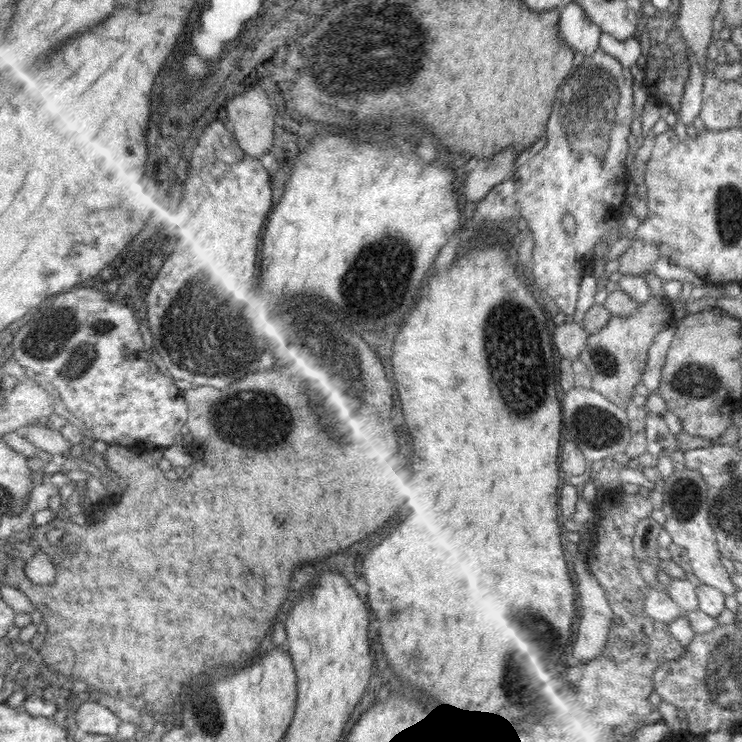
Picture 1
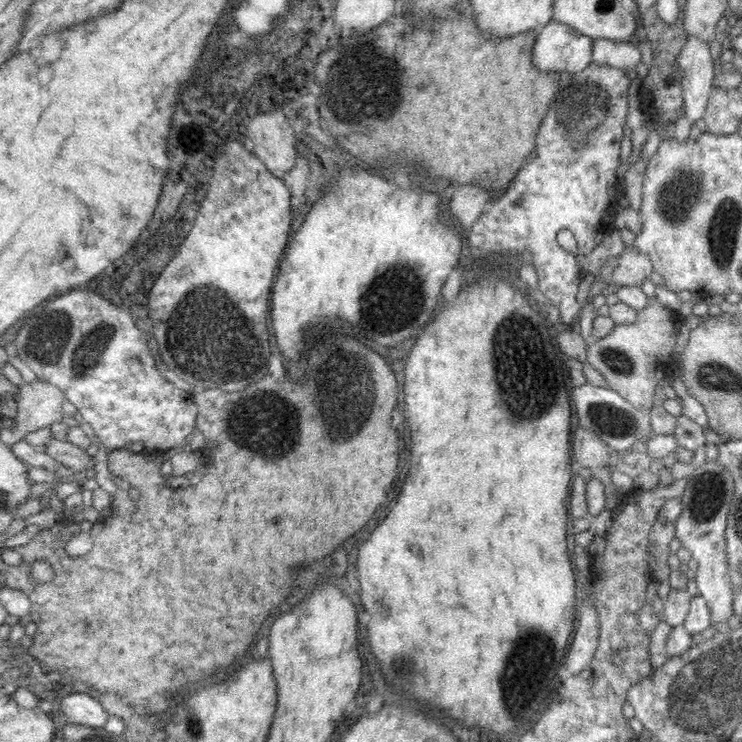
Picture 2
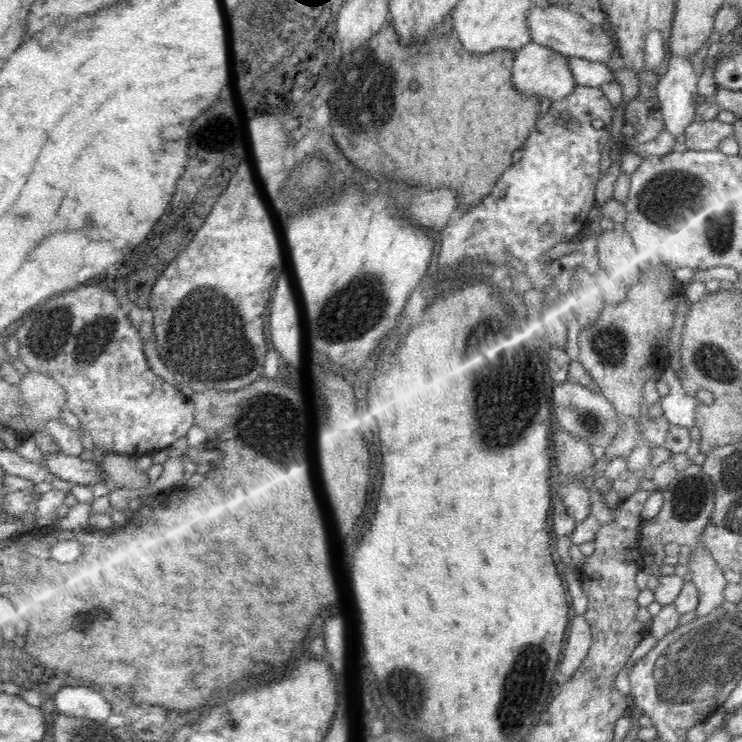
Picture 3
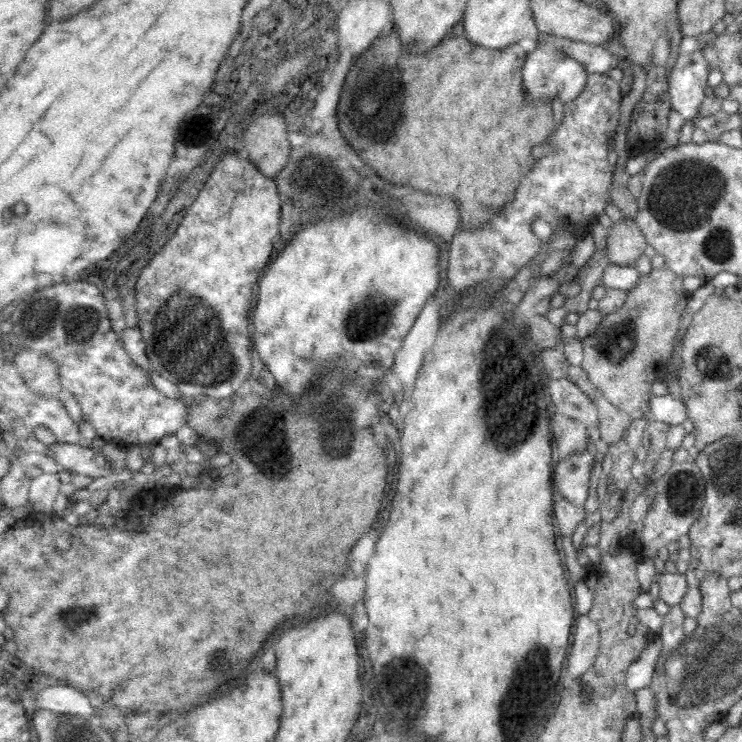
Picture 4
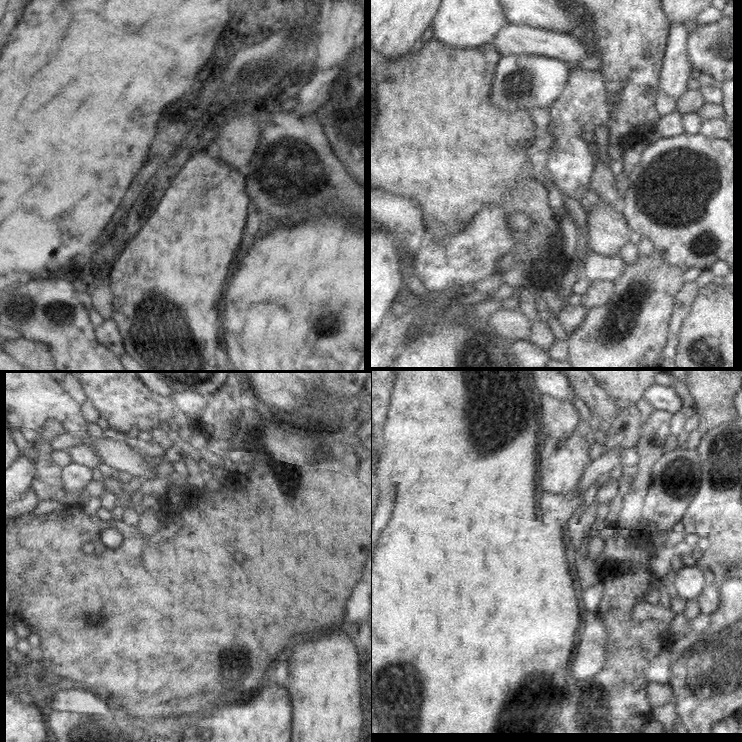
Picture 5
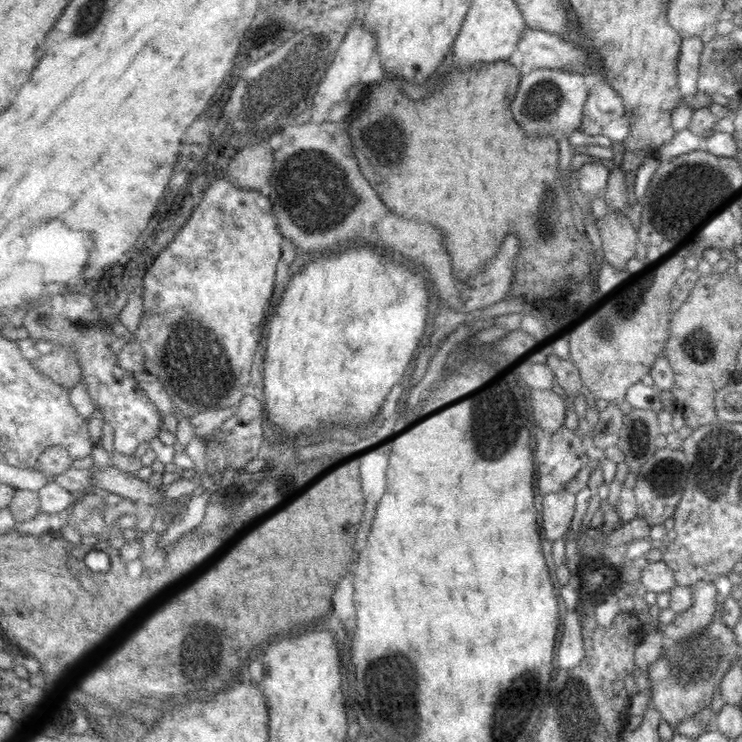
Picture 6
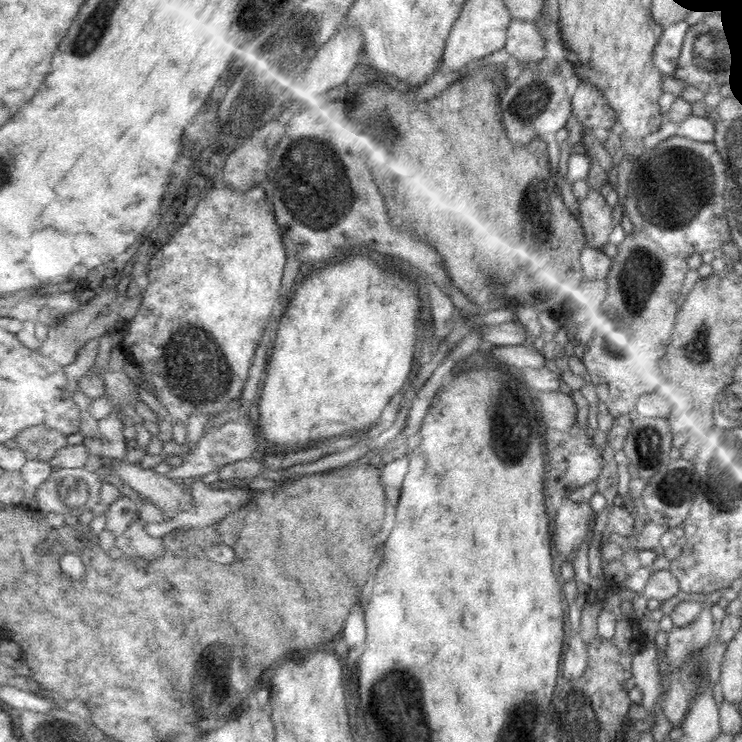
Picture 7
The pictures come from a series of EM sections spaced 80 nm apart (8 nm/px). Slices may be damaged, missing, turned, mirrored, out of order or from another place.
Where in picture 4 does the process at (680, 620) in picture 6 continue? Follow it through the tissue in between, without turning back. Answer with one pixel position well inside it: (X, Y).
(715, 594)

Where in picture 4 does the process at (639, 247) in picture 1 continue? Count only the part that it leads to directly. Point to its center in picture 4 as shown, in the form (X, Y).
(625, 242)

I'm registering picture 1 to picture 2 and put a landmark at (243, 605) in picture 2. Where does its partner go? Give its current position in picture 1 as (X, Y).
(256, 606)

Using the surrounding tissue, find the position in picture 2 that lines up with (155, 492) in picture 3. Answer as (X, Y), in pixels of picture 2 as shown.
(159, 490)

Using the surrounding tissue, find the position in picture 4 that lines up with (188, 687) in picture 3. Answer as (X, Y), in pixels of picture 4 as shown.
(160, 688)

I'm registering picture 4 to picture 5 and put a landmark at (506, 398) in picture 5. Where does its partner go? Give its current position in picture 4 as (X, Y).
(515, 408)

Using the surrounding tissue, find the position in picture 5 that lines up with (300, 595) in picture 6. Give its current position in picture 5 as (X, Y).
(319, 612)

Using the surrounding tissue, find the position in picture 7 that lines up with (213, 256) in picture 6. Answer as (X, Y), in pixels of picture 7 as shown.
(219, 254)

